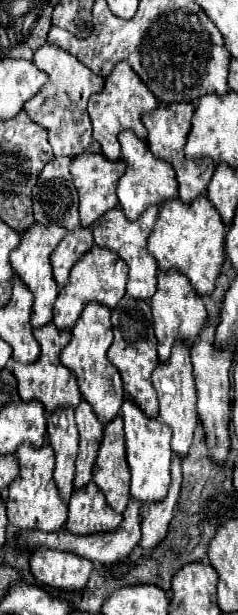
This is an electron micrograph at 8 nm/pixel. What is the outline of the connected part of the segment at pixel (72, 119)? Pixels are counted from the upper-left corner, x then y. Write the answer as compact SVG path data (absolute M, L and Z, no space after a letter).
M49 43L35 51L33 63L49 75L49 83L45 83L43 89L25 105L25 111L35 123L43 125L49 131L53 153L55 155L101 153L101 145L93 139L93 129L87 115L87 101L93 93L103 91L105 85L103 77L91 73L91 69L87 69L87 65L83 65L71 53Z

